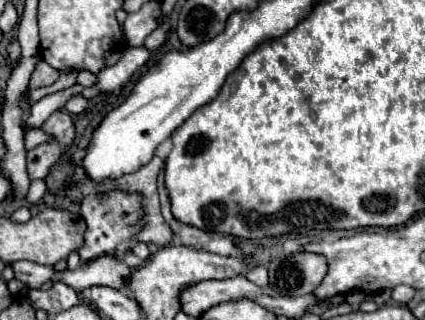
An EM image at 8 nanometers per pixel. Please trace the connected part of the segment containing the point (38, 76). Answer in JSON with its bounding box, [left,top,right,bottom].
[29,58,59,90]

